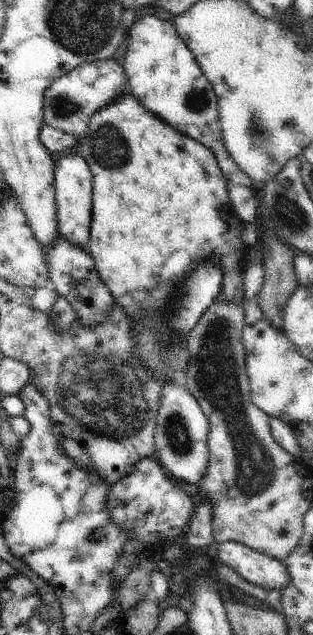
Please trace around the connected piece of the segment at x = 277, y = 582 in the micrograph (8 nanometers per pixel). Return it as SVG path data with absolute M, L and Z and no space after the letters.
M228 541L220 544L218 557L253 585L269 590L282 590L291 585L292 576L283 561L273 559L242 543Z

